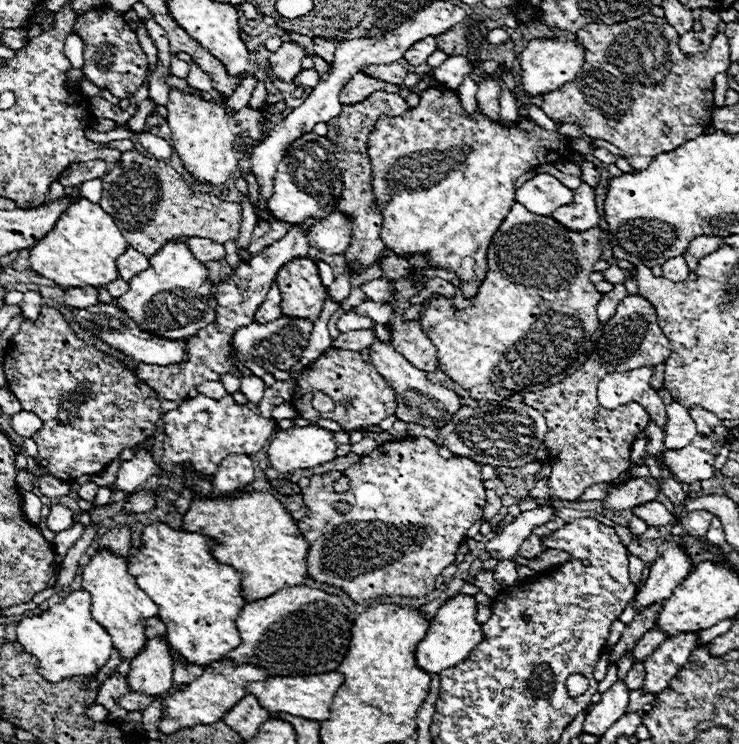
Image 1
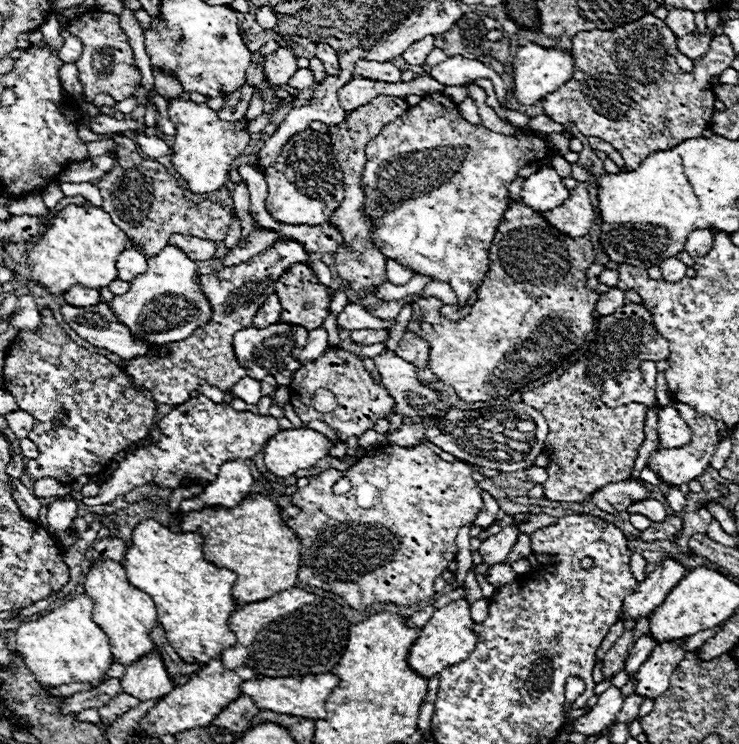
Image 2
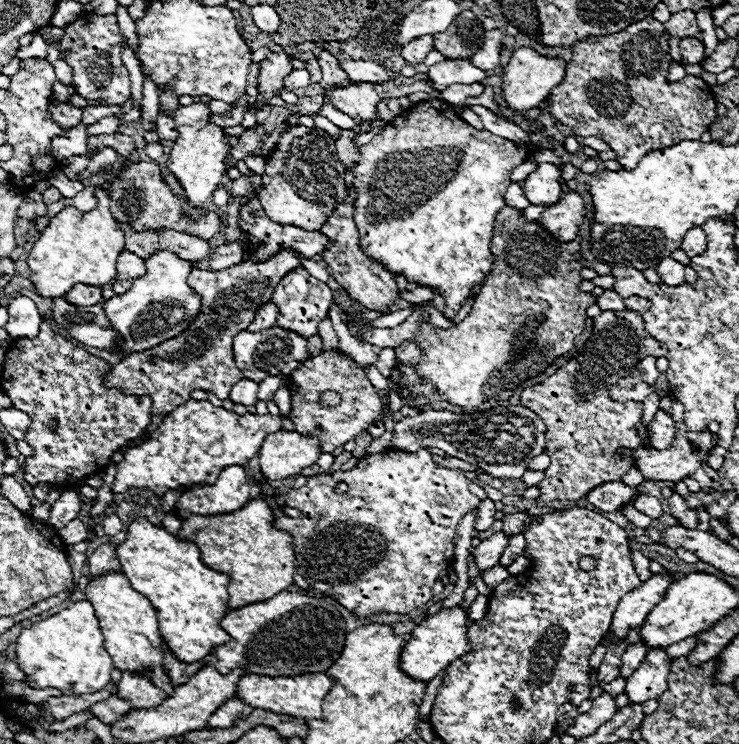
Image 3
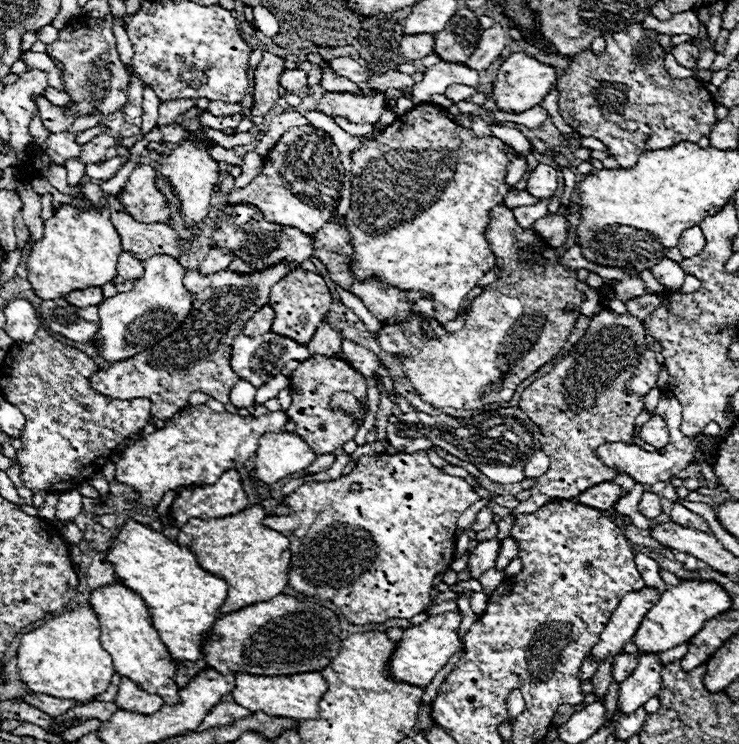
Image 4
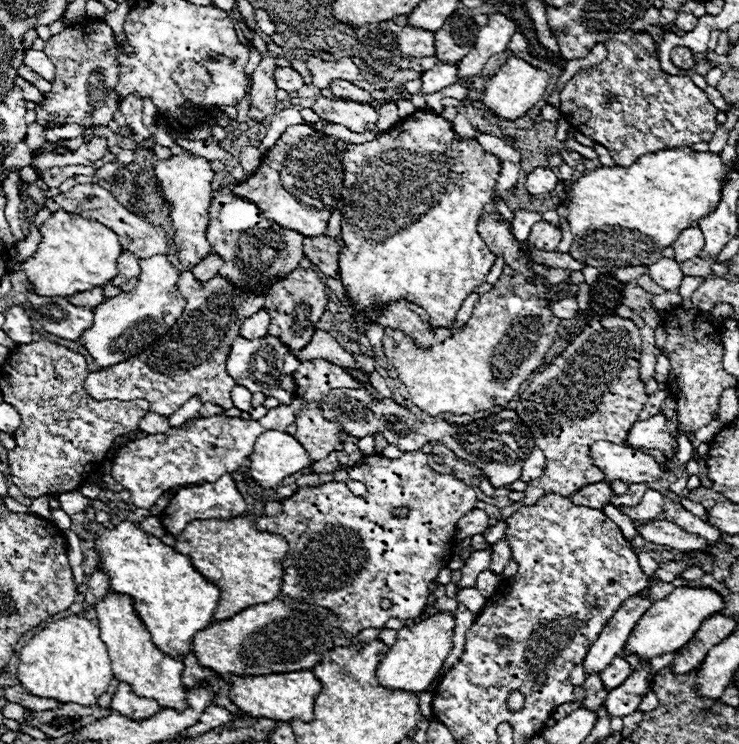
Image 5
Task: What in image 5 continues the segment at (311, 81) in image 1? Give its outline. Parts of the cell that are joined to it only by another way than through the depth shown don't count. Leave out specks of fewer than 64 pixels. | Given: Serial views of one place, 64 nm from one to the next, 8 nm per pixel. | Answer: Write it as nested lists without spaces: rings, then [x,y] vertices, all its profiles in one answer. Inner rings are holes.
[[[276,68],[274,72],[274,80],[276,80],[276,86],[286,90],[286,92],[296,92],[304,86],[304,80],[302,76],[294,70],[294,68]]]

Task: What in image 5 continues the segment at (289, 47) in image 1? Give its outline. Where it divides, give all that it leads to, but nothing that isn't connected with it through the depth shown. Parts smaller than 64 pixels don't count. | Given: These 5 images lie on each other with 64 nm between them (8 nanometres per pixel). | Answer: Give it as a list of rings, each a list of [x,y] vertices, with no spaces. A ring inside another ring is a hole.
[[[252,36],[252,44],[256,46],[256,50],[262,54],[262,60],[258,64],[258,68],[254,70],[254,74],[250,76],[250,110],[248,116],[252,120],[264,120],[266,116],[270,116],[274,112],[276,106],[276,82],[274,82],[274,70],[278,68],[276,58],[268,54],[266,48],[262,48],[262,38],[260,36]]]

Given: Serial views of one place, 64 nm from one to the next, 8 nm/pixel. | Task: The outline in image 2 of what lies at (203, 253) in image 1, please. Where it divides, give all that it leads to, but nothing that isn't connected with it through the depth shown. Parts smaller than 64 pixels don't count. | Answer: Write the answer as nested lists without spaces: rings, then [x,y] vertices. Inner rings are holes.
[[[174,234],[168,244],[178,246],[178,248],[184,248],[184,252],[188,252],[188,256],[192,260],[196,260],[196,262],[214,258],[216,256],[216,250],[218,250],[212,240],[202,240],[202,238],[186,236],[186,234]]]

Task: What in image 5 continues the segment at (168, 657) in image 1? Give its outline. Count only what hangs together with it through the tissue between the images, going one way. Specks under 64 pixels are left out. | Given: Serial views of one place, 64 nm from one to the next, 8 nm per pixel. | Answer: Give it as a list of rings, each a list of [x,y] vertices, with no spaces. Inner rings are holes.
[[[126,682],[118,684],[118,690],[112,696],[110,708],[116,712],[122,712],[124,716],[132,716],[134,720],[146,720],[148,716],[154,716],[156,712],[160,712],[160,704],[156,700],[136,696],[130,684]]]

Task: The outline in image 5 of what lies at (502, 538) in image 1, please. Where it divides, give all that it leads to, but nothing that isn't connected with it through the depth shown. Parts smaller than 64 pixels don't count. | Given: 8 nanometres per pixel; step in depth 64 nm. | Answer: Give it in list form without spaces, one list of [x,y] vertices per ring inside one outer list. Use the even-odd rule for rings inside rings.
[[[488,544],[484,550],[476,550],[466,558],[462,572],[462,580],[458,582],[460,588],[470,588],[476,584],[476,578],[480,572],[484,572],[490,566],[490,558],[492,558],[492,544]]]

